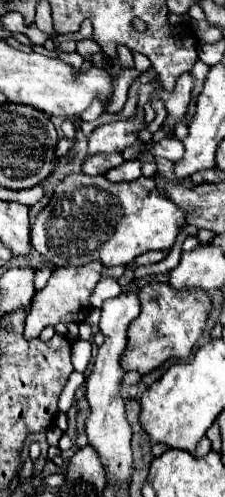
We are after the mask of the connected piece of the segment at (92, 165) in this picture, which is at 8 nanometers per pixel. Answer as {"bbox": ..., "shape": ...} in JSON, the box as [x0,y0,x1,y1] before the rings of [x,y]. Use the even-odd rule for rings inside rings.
{"bbox":[82,153,124,175],"shape":[[[98,153],[94,157],[86,157],[82,171],[86,175],[104,175],[108,169],[114,169],[124,163],[124,157],[120,153]]]}

